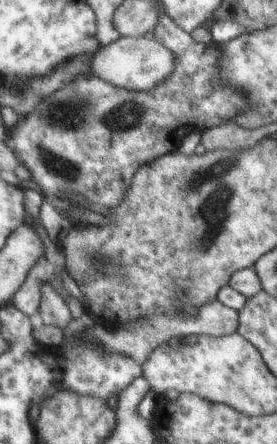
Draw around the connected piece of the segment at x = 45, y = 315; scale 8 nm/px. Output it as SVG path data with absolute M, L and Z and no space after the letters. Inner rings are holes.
M42 280L37 323L47 324L47 326L59 326L59 328L65 330L72 320L66 302L50 285L49 280Z

